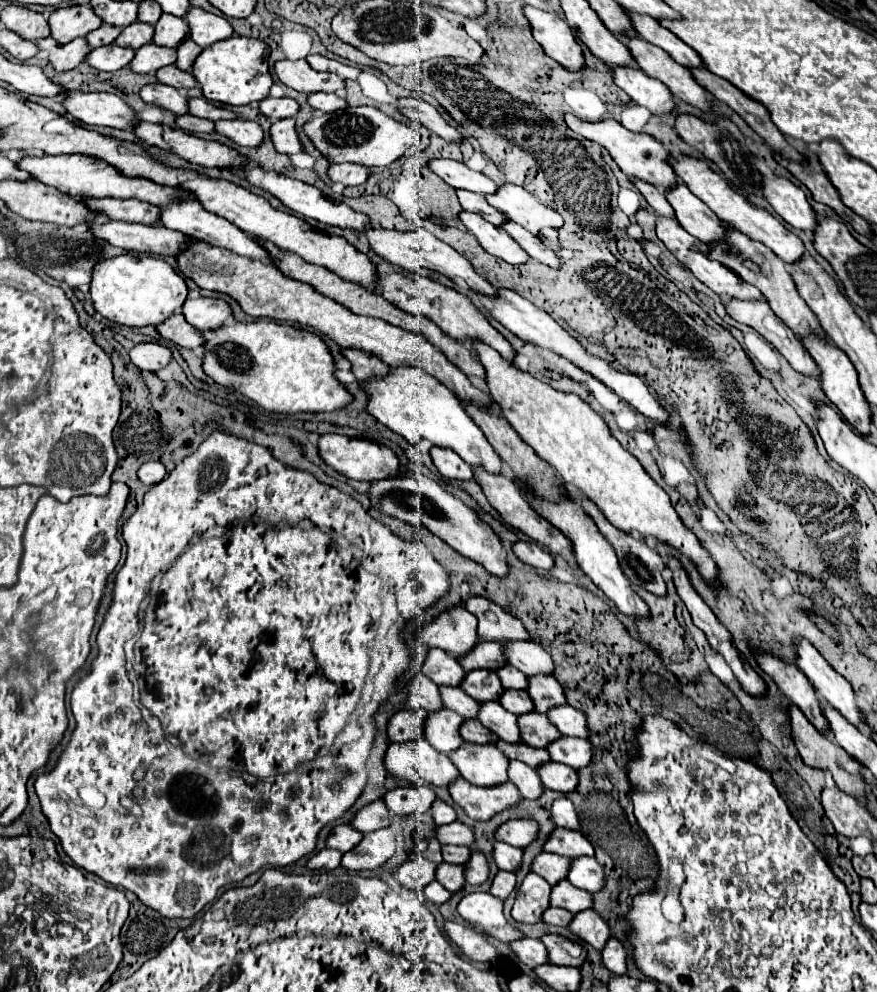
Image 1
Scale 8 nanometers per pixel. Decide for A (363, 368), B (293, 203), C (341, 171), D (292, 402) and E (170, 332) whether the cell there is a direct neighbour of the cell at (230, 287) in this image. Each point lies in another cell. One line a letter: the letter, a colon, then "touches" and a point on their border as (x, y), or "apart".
A: touches (369, 353)
B: apart
C: apart
D: touches (272, 319)
E: apart

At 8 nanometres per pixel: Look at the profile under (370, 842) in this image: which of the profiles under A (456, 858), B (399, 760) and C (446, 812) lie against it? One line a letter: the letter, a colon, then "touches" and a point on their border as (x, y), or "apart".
A: apart
B: apart
C: apart

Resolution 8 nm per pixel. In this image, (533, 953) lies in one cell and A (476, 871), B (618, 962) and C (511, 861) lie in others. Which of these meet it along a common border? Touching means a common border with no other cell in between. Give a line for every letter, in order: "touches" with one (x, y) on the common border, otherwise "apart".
A: apart
B: apart
C: apart

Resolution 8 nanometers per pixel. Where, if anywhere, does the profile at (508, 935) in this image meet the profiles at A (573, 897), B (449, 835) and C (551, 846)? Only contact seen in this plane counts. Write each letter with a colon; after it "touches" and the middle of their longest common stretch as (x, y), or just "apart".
A: apart
B: apart
C: apart

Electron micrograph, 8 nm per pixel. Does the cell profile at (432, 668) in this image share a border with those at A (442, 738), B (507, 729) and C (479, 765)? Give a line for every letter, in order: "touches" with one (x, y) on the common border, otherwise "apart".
A: apart
B: apart
C: apart

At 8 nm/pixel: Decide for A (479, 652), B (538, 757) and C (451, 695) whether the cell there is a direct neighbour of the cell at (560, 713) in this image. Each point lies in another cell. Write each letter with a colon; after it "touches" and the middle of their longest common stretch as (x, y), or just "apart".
A: apart
B: apart
C: apart

